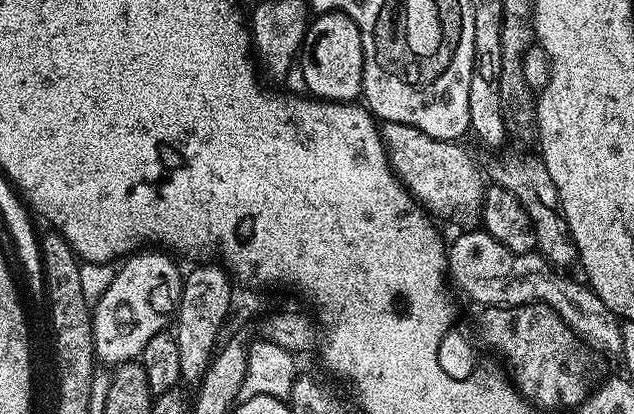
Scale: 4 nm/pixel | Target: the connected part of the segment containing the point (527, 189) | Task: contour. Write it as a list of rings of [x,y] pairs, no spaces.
[[[508,152],[496,154],[492,161],[486,164],[486,176],[491,183],[510,190],[522,202],[526,214],[530,214],[534,234],[536,235],[535,251],[539,252],[560,270],[577,263],[576,246],[572,243],[572,236],[568,233],[566,214],[558,198],[558,186],[554,186],[554,178],[550,178],[550,170],[546,170],[544,161],[539,155],[528,152]]]

